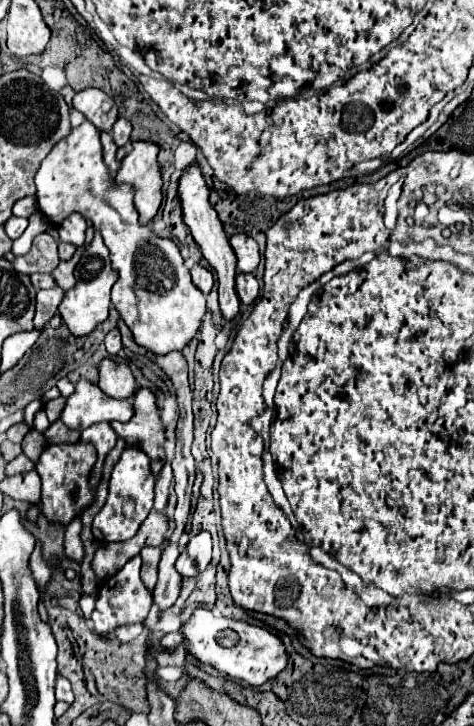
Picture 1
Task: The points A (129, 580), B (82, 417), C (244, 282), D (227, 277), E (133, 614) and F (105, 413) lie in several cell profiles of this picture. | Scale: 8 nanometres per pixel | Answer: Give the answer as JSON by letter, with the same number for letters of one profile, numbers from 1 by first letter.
{"A":1,"B":2,"C":3,"D":4,"E":1,"F":2}

